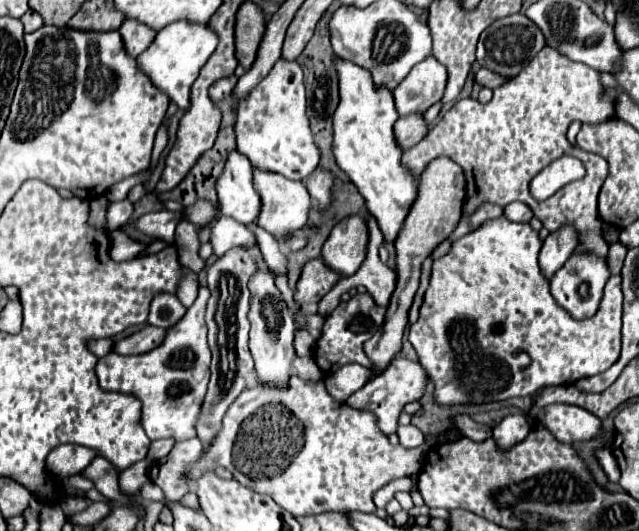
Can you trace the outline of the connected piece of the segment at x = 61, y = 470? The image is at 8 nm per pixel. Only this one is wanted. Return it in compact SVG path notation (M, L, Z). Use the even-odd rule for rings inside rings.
M62 444L50 452L48 470L56 478L74 476L80 474L96 456L96 450L78 444Z

